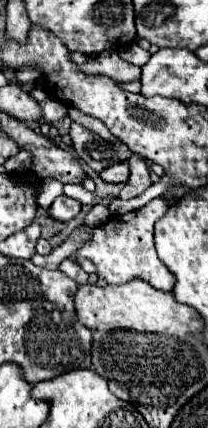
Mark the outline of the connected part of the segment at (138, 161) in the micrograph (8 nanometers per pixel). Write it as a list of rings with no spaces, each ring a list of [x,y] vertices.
[[[132,154],[128,158],[128,164],[130,164],[130,178],[128,178],[126,186],[120,192],[120,198],[124,198],[124,200],[140,196],[152,184],[150,168],[148,168],[146,160],[140,154]]]

